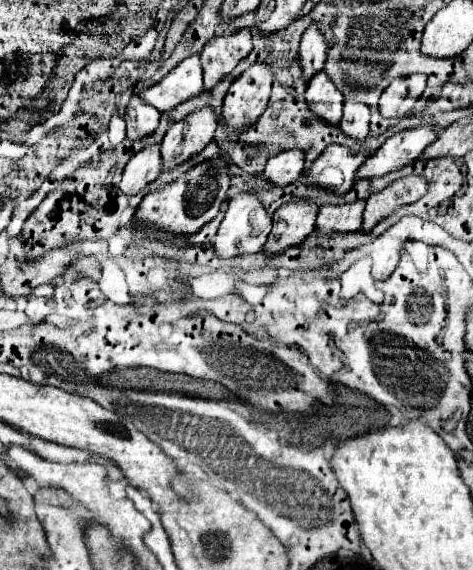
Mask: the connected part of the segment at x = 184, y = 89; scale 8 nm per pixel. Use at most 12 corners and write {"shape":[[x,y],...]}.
{"shape":[[199,55],[177,63],[139,95],[157,111],[203,91]]}

